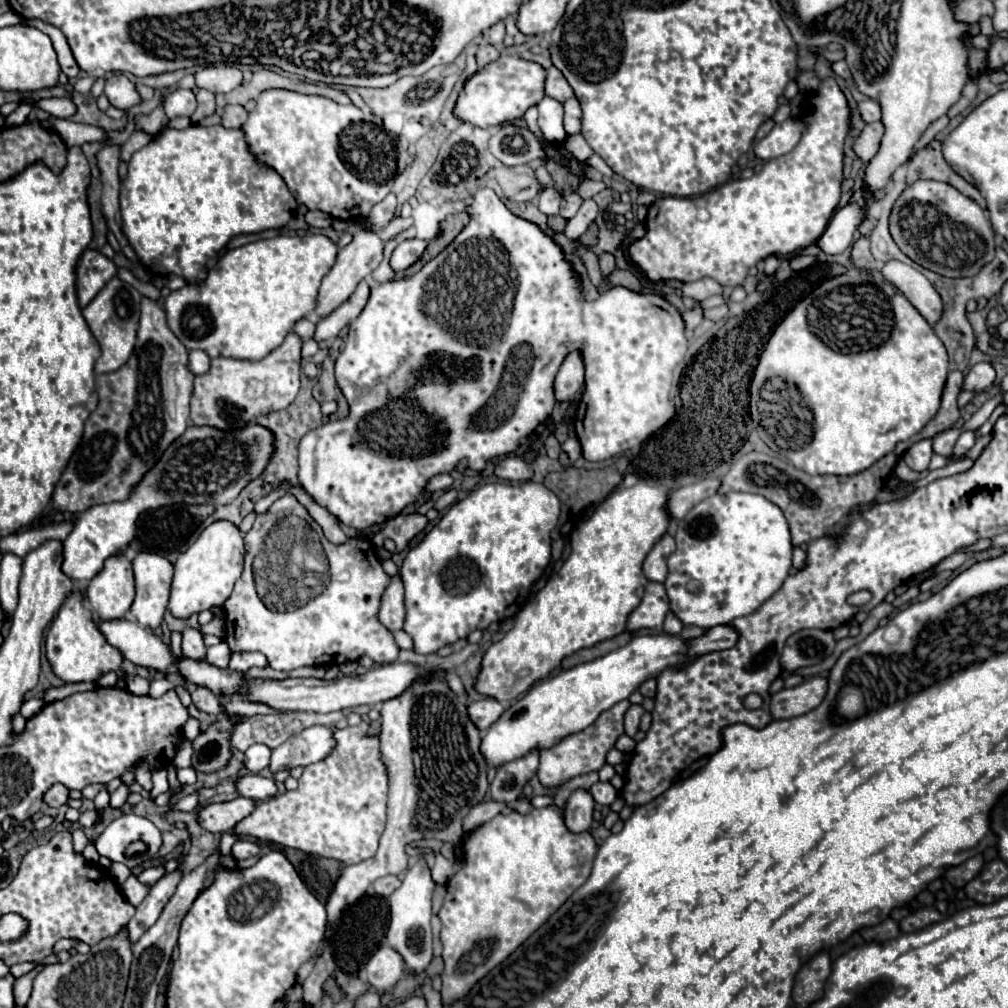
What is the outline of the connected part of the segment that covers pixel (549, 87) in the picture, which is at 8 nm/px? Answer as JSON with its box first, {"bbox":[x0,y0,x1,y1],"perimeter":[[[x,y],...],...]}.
{"bbox":[545,66,573,104],"perimeter":[[[555,66],[549,68],[547,80],[545,80],[545,94],[547,94],[549,98],[555,98],[555,100],[561,102],[561,104],[573,96],[571,86],[567,84],[565,76],[563,76]]]}

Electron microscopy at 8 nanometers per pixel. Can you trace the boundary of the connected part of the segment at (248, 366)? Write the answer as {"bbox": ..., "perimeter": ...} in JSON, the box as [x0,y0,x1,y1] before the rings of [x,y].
{"bbox":[191,332,301,430],"perimeter":[[[293,332],[285,338],[285,342],[279,348],[269,352],[263,360],[211,360],[211,370],[195,378],[195,390],[191,398],[191,424],[207,424],[221,430],[235,430],[253,422],[261,414],[283,410],[295,400],[299,392],[299,362],[301,340]]]}

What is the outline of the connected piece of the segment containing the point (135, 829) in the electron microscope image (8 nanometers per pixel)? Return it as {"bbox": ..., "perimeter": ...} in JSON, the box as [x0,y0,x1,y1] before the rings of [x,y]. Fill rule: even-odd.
{"bbox":[95,814,161,868],"perimeter":[[[123,814],[103,830],[103,834],[95,840],[95,846],[97,852],[109,858],[111,862],[121,862],[133,868],[157,854],[161,846],[161,832],[147,818],[141,818],[137,814]],[[137,840],[141,840],[147,846],[145,854],[127,856],[127,846]]]}

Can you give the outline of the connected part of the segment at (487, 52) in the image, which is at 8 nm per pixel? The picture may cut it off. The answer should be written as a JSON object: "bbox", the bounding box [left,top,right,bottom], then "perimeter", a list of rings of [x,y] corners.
{"bbox":[477,44,499,68],"perimeter":[[[489,44],[481,46],[481,50],[477,52],[477,64],[479,64],[479,68],[487,66],[489,62],[493,62],[497,58],[499,58],[499,50],[495,46],[489,46]]]}

